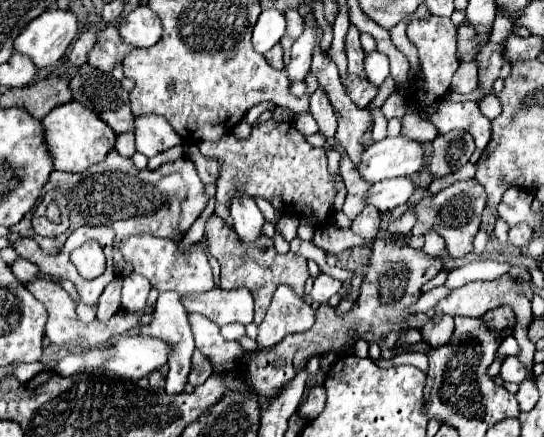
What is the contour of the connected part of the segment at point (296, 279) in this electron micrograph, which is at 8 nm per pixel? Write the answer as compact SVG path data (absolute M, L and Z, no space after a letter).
M216 214L208 218L206 224L206 240L210 246L210 254L220 262L220 288L222 290L234 290L234 288L248 288L254 298L254 323L259 325L264 319L266 310L272 300L272 294L278 284L288 284L292 290L296 290L298 296L304 294L304 282L308 278L308 266L302 256L288 252L288 254L278 254L274 250L274 242L266 236L260 236L254 246L242 246L238 242L238 236L234 234L232 228L228 228L222 218Z

